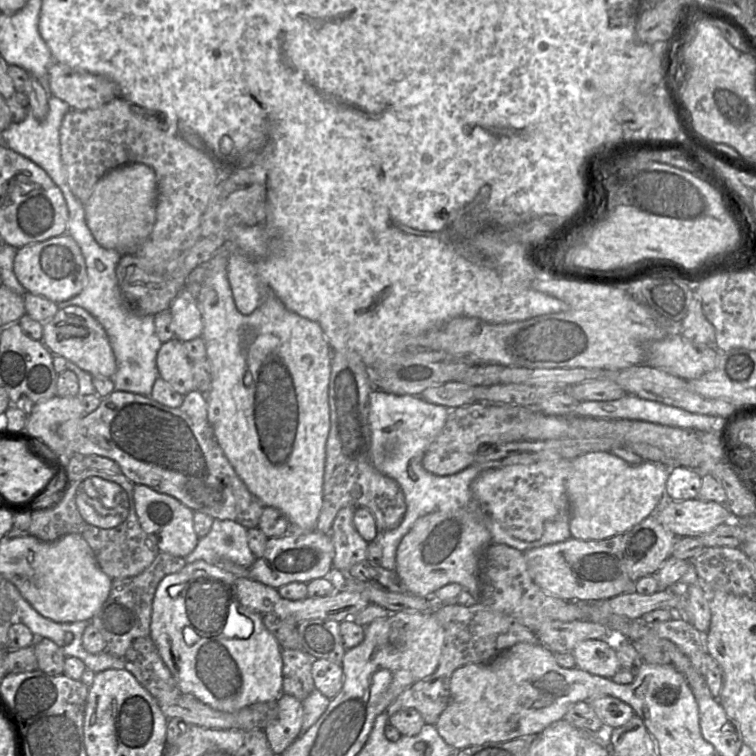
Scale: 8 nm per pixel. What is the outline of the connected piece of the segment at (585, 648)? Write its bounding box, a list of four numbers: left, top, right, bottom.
[572,639,620,679]

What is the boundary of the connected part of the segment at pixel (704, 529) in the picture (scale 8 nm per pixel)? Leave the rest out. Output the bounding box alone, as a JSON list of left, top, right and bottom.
[653,498,733,537]

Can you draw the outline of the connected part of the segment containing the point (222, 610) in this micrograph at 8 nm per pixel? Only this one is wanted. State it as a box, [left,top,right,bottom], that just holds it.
[149,560,282,713]

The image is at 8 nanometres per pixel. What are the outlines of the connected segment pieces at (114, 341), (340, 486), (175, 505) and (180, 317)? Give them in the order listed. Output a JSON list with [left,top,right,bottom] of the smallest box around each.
[[57,208,161,396],[316,349,406,533],[133,484,199,558],[168,289,202,342]]

